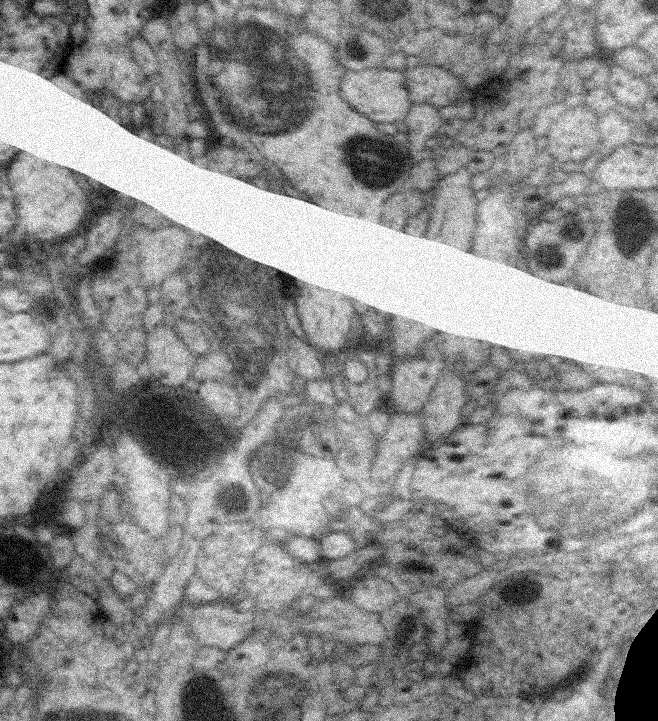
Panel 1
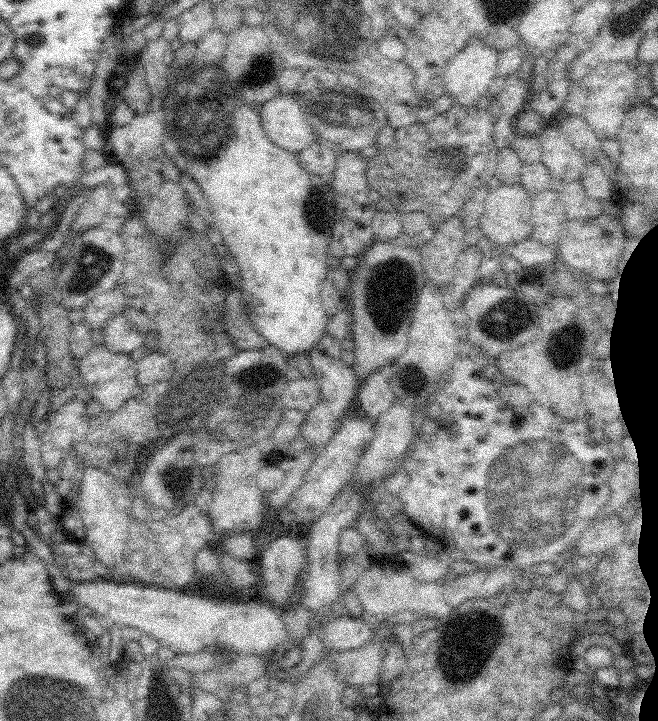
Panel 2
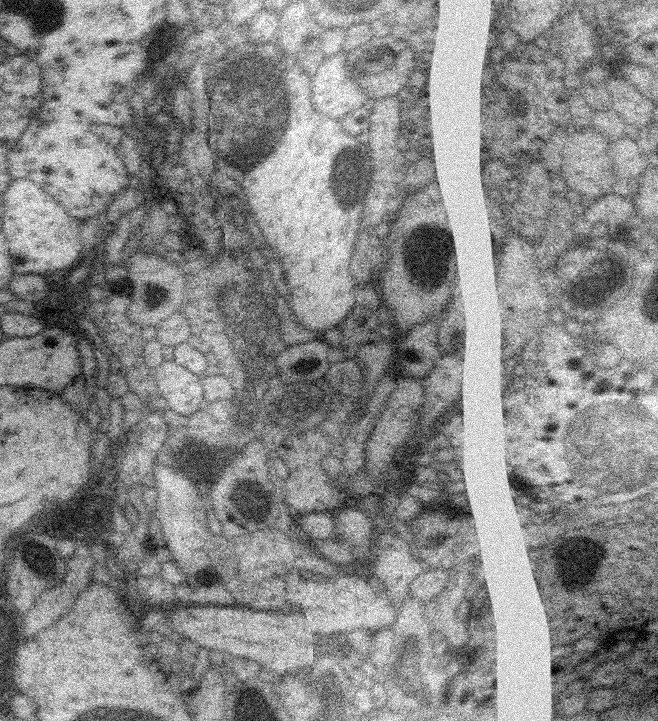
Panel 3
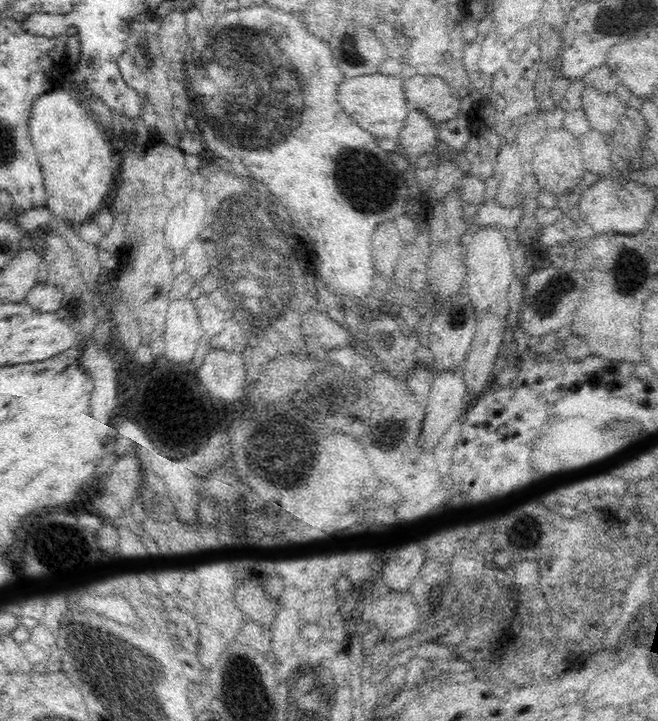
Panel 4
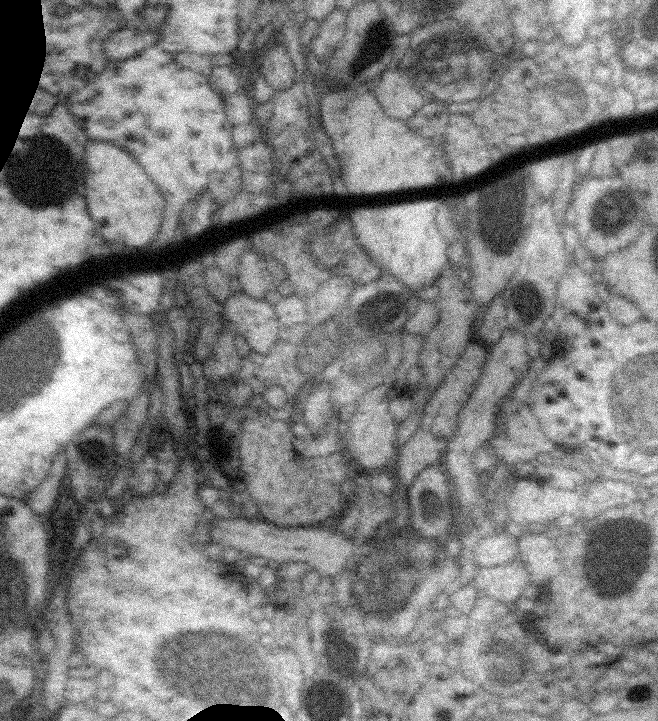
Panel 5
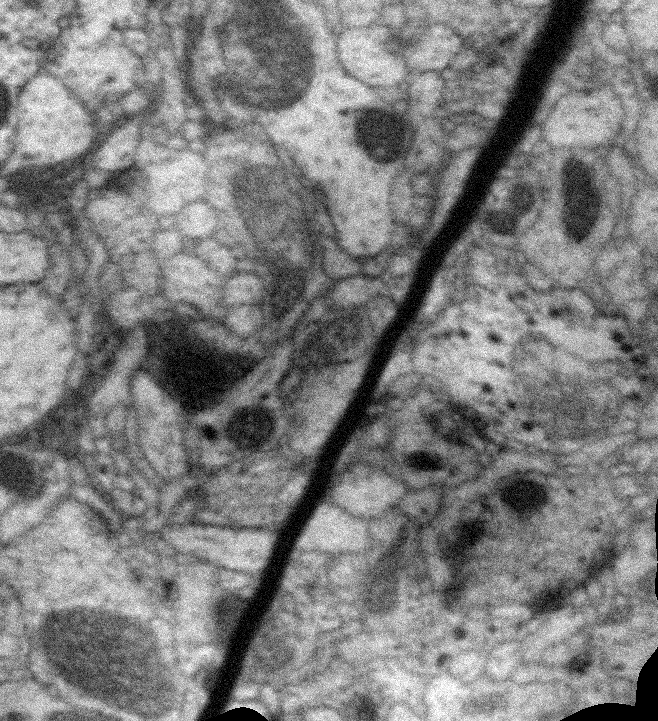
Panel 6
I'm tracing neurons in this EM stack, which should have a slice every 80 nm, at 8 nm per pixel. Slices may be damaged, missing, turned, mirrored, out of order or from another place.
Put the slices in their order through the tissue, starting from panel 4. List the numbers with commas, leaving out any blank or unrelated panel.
4, 1, 6, 3, 2, 5

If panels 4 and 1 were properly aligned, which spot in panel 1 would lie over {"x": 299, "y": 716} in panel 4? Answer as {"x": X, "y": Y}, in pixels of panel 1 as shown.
{"x": 260, "y": 720}

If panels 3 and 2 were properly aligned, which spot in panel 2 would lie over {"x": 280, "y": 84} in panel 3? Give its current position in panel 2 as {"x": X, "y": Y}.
{"x": 232, "y": 99}

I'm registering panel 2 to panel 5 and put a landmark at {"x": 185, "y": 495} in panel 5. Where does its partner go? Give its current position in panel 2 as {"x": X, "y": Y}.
{"x": 32, "y": 558}

